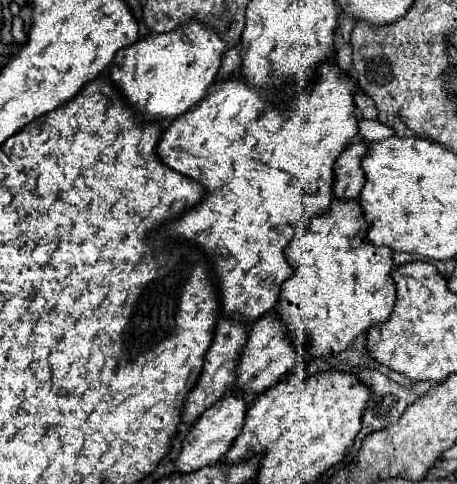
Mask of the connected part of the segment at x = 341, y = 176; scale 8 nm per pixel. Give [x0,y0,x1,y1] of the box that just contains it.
[334,141,370,199]

